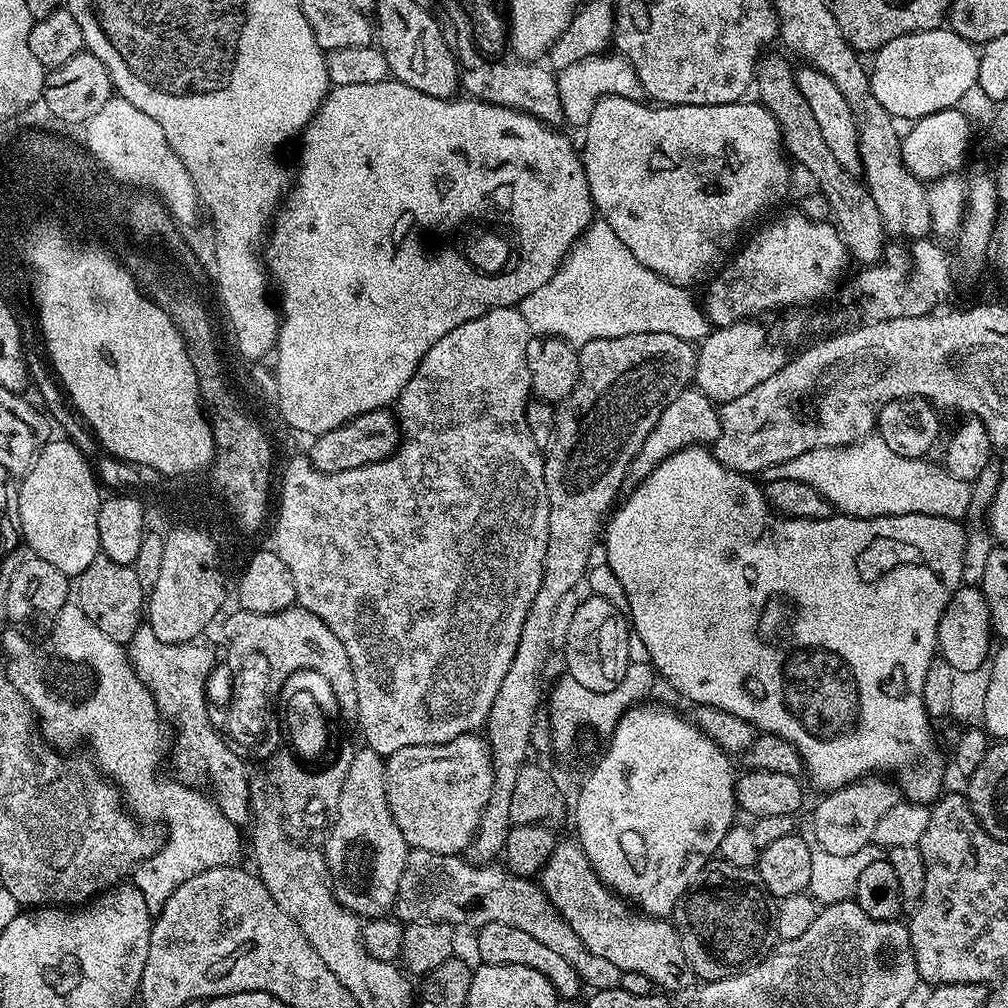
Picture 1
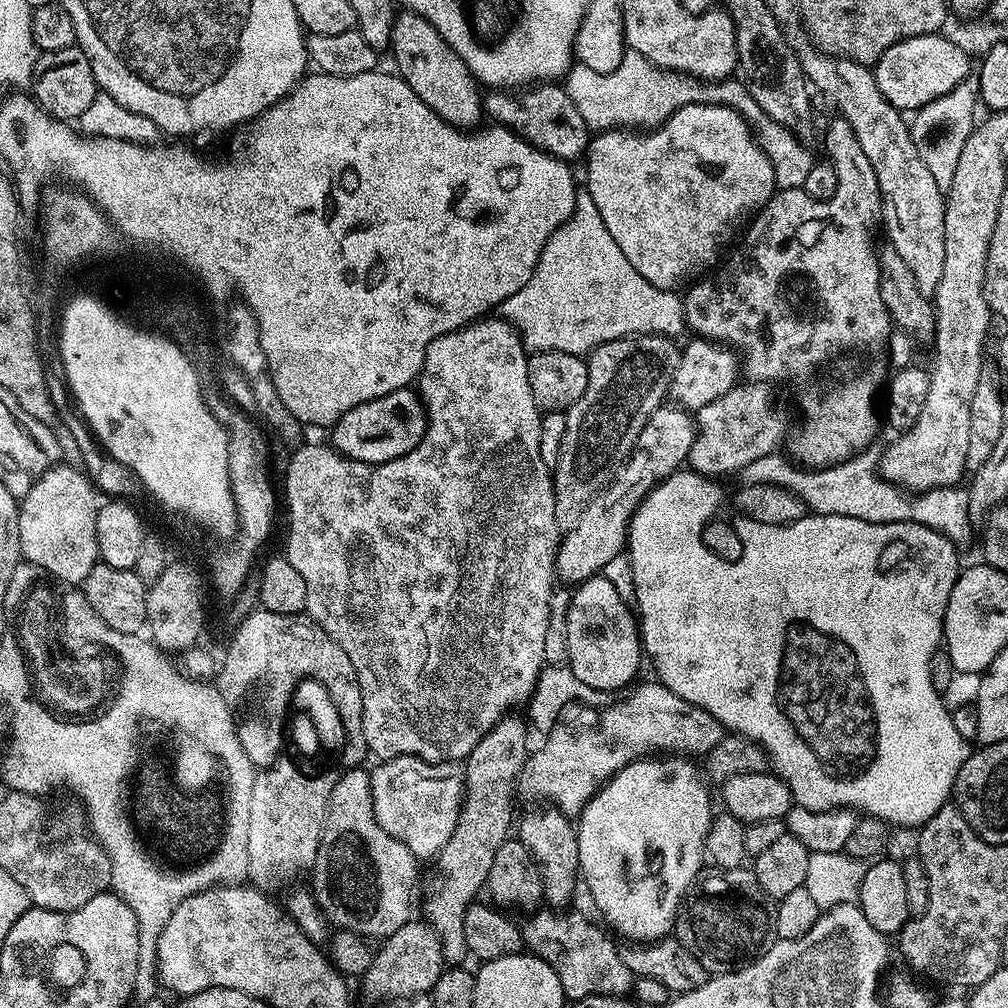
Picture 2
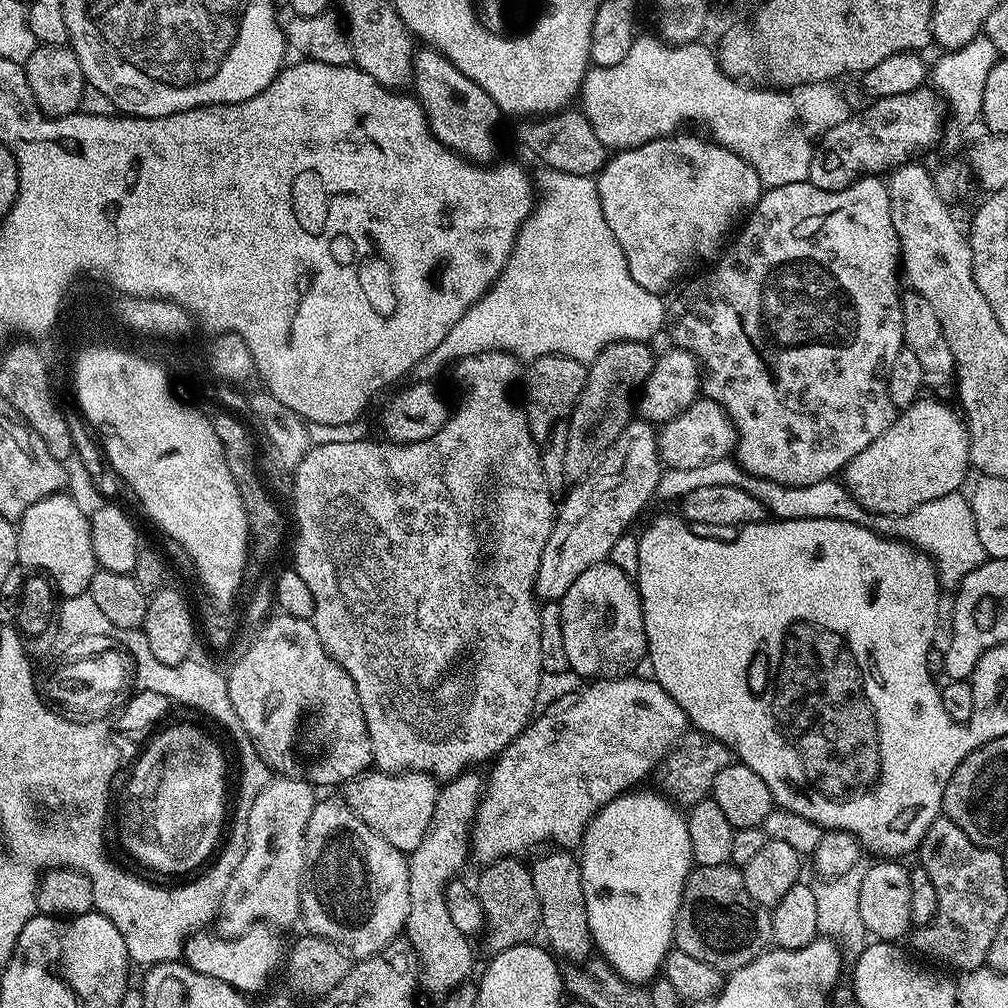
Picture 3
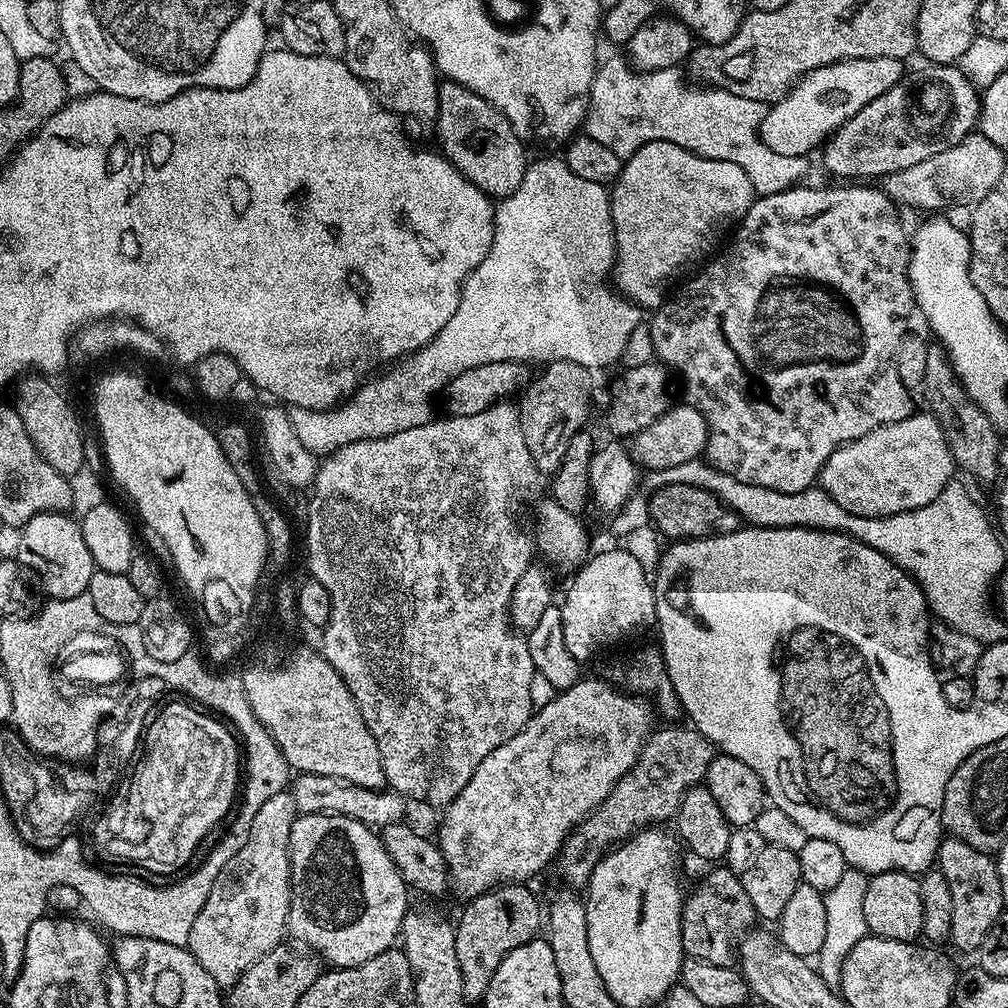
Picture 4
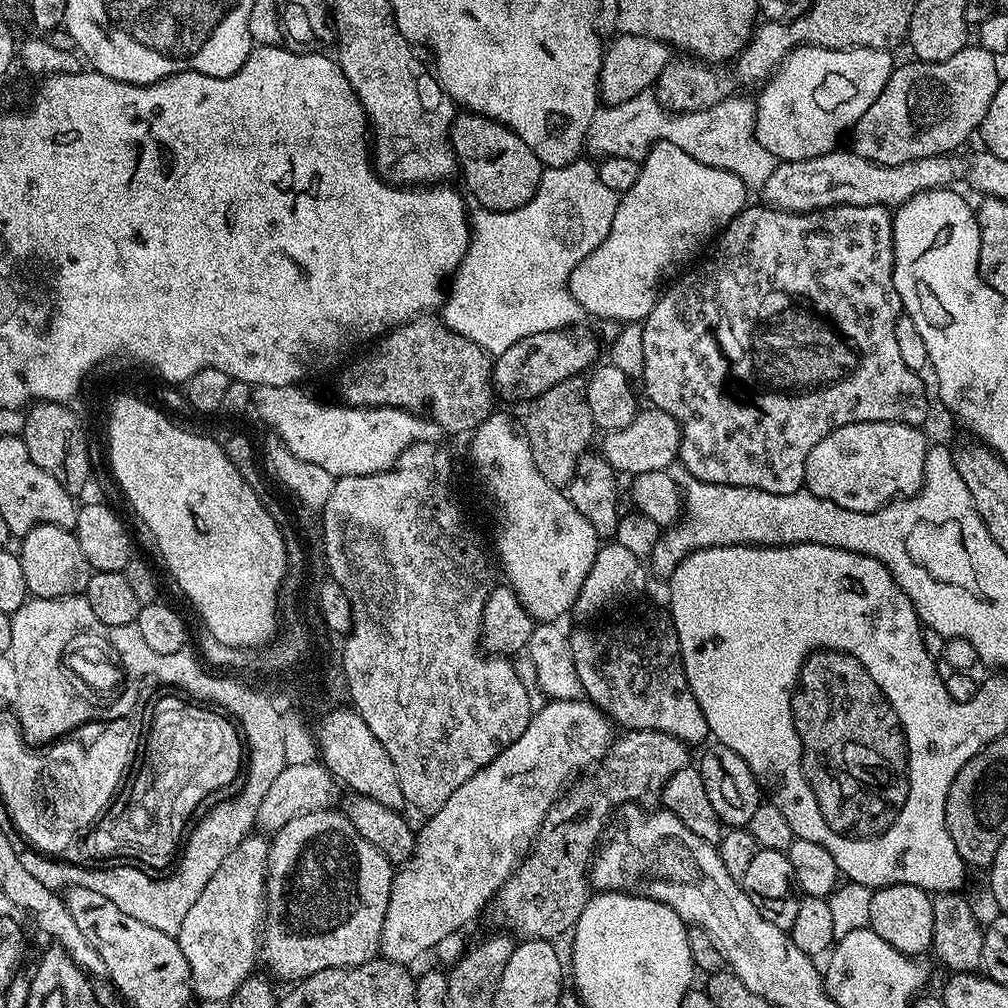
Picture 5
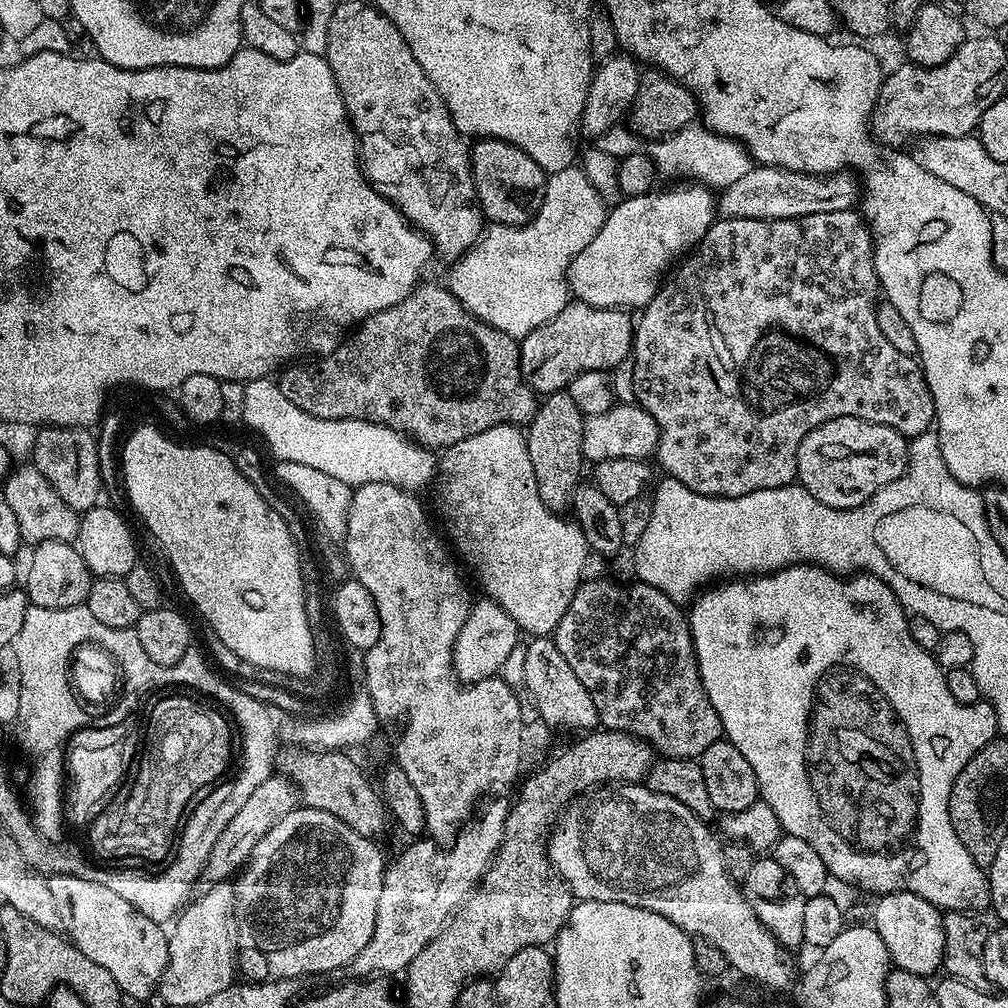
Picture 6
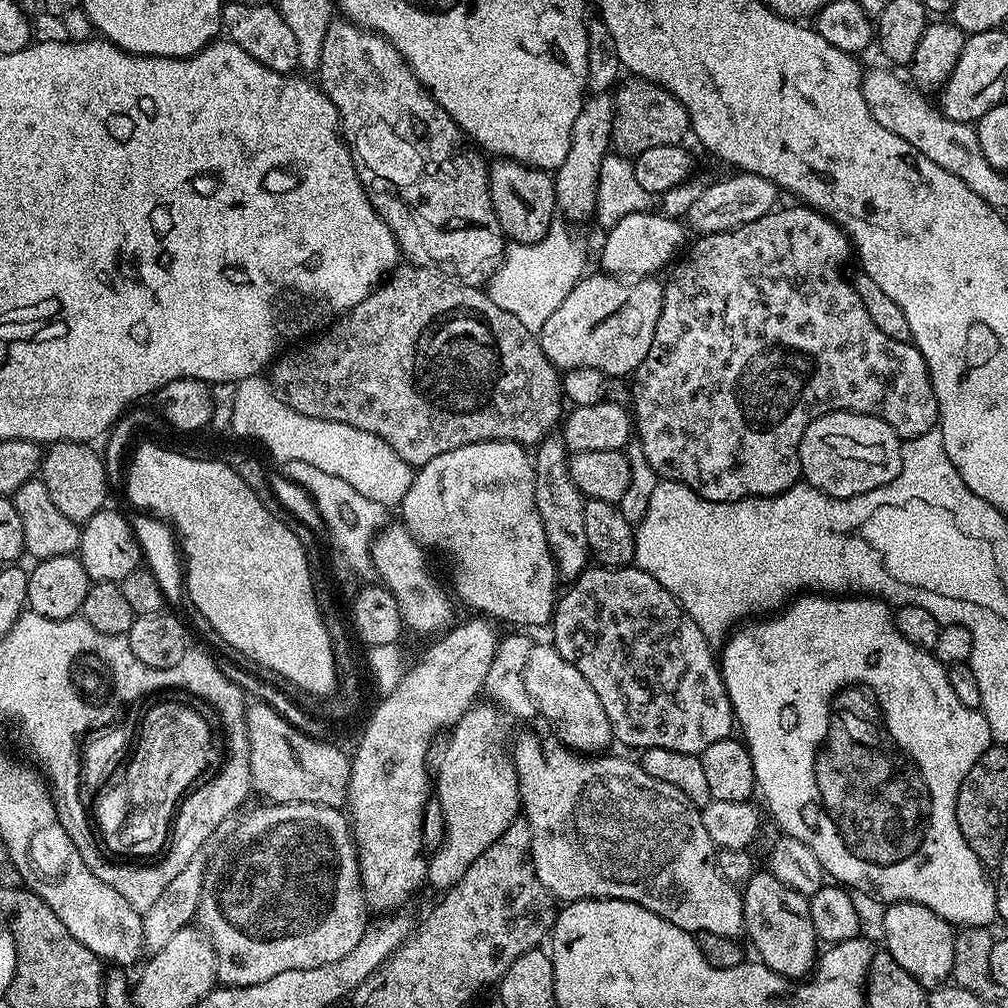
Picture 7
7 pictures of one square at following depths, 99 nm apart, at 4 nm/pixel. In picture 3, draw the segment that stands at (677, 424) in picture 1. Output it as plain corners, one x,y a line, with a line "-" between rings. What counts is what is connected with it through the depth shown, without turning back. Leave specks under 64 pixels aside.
633,418
628,423
628,428
616,439
614,446
610,446
610,450
596,469
579,481
573,487
576,489
572,493
569,491
563,497
564,504
562,500
556,513
556,525
550,534
550,542
546,542
546,550
542,552
542,562
538,564
536,594
541,601
559,602
566,594
566,590
570,590
570,586
578,582
579,576
590,570
590,566
605,563
609,559
614,544
632,528
630,526
639,518
640,511
648,503
653,503
661,471
662,461
657,429
647,420

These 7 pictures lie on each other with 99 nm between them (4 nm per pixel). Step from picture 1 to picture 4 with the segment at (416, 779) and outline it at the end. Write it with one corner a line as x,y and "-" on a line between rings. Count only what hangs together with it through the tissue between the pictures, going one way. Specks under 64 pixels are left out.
301,772
291,781
290,791
296,803
297,813
300,814
323,812
326,816
345,816
367,824
373,830
383,830
386,825
399,824
405,819
404,804
406,805
406,800
400,793
379,788
367,788
366,786
354,786
354,782
346,782
342,778
330,778
313,772

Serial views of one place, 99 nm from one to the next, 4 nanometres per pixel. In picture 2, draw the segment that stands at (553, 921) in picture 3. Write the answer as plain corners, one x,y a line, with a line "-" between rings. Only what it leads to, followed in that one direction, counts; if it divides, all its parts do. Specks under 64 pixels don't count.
532,806
524,817
518,820
518,839
532,851
532,857
540,868
544,883
544,900
552,906
564,906
578,888
580,863
578,862
578,838
576,824
570,817
551,806

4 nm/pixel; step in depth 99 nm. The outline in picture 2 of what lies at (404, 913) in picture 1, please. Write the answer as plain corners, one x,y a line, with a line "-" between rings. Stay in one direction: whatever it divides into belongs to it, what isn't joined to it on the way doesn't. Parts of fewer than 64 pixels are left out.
544,906
529,915
533,916
529,918
528,925
523,925
522,931
531,955
541,956
545,962
556,968
562,990
569,1001
594,994
628,996
634,977
630,966
622,962
620,948
615,944
617,941
599,923
591,924
586,917
579,916
576,912
564,911
568,910

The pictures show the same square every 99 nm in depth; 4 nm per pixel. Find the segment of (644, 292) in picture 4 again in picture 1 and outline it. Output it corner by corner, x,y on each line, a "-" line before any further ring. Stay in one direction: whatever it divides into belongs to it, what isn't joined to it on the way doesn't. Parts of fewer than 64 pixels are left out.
601,96
599,102
594,106
587,124
582,129
582,135
584,135
582,159
586,182
590,186
592,195
593,209
598,213
599,219
605,220
610,226
610,230
614,230
614,234
618,234
618,238
622,238
626,250
630,250
630,254
634,254
634,258
638,258
638,262
642,262
642,266
654,270
672,284
693,286
692,284
698,283
699,280
707,281
709,277
719,272
729,257
733,255
737,245
741,243
740,231
751,220
758,219
771,204
778,203
787,192
790,192
790,160
780,139
778,122
774,118
774,114
770,114
770,110
763,104
748,103
737,102
719,104
718,106
669,104
647,108
640,100
630,100
621,96

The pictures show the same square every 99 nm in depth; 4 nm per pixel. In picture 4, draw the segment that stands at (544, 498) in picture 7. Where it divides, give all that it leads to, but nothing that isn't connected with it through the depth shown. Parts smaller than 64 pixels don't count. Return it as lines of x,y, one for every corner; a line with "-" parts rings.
549,360
543,365
544,373
537,375
518,396
518,411
522,438
526,438
526,450
530,450
530,458
534,458
536,471
541,474
551,474
562,466
562,458
566,458
566,446
570,446
570,438
585,427
588,420
588,407
592,404
593,369
578,366
578,362
562,362

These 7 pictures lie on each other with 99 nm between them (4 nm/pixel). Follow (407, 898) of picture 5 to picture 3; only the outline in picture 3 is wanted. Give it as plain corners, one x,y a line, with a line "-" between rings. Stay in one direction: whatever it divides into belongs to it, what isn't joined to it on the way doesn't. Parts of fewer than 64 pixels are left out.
625,674
615,678
596,678
587,685
588,696
584,696
584,700
580,700
580,704
576,704
576,708
572,708
572,712
564,712
564,708
550,708
546,712
541,712
529,723
524,729
524,733
518,738
514,738
514,742
510,742
510,746
506,746
500,753
498,759
491,765
492,773
486,776
484,785
484,795
480,797
480,805
476,811
476,821
472,824
472,835
470,837
470,856
473,861
481,860
481,865
487,866
495,860
501,860
507,856
523,857
523,852
531,850
535,844
544,844
547,840
553,840
553,845
559,846
564,850
572,850
583,841
584,831
588,829
588,824
596,815
601,812
615,796
635,789
636,784
643,776
651,777
659,768
661,760
684,739
689,731
688,715
682,710
682,706
678,706
678,702
674,702
674,698
670,698
670,694
666,694
666,690
662,690
662,686
657,680
640,676
632,676
636,674

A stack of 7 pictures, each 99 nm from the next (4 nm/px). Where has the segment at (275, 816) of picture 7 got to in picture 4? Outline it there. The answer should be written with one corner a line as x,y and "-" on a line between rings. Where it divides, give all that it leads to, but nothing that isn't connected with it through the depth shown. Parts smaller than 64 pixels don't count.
323,812
297,815
290,830
288,853
292,867
292,897
287,935
291,939
293,936
297,945
311,950
325,965
337,969
370,962
370,958
382,954
401,939
404,915
410,911
410,889
398,866
394,866
383,839
367,824
345,816
326,816

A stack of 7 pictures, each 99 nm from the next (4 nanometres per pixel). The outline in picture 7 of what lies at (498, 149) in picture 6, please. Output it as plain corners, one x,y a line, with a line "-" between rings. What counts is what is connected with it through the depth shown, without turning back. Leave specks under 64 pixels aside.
496,158
491,161
488,193
496,221
502,226
505,237
517,244
533,244
541,240
550,230
558,212
555,179
545,169
519,164
516,160

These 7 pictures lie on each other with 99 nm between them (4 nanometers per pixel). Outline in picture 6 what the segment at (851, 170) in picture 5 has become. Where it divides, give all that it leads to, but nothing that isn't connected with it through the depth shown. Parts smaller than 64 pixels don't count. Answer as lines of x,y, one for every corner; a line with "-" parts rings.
753,166
734,186
718,196
721,217
785,220
834,210
855,209
862,195
862,184
851,171
833,172
831,176
813,176
810,172
787,172
785,168

